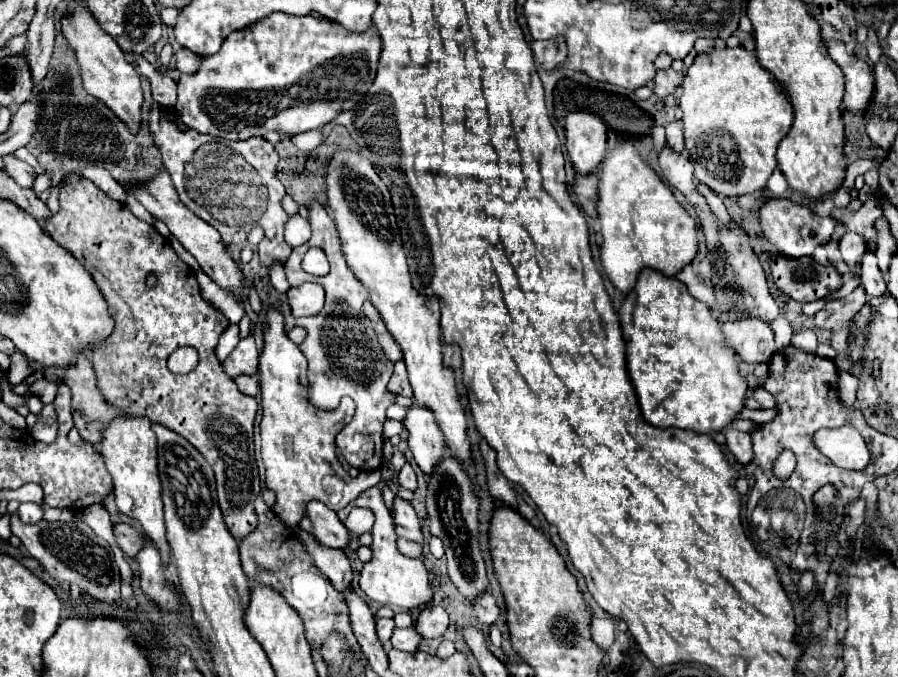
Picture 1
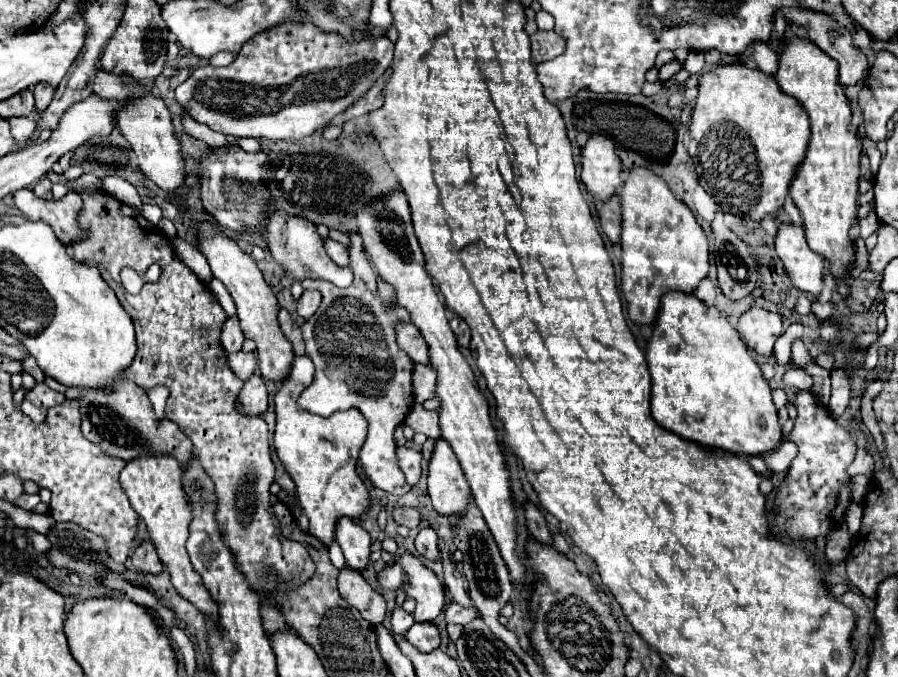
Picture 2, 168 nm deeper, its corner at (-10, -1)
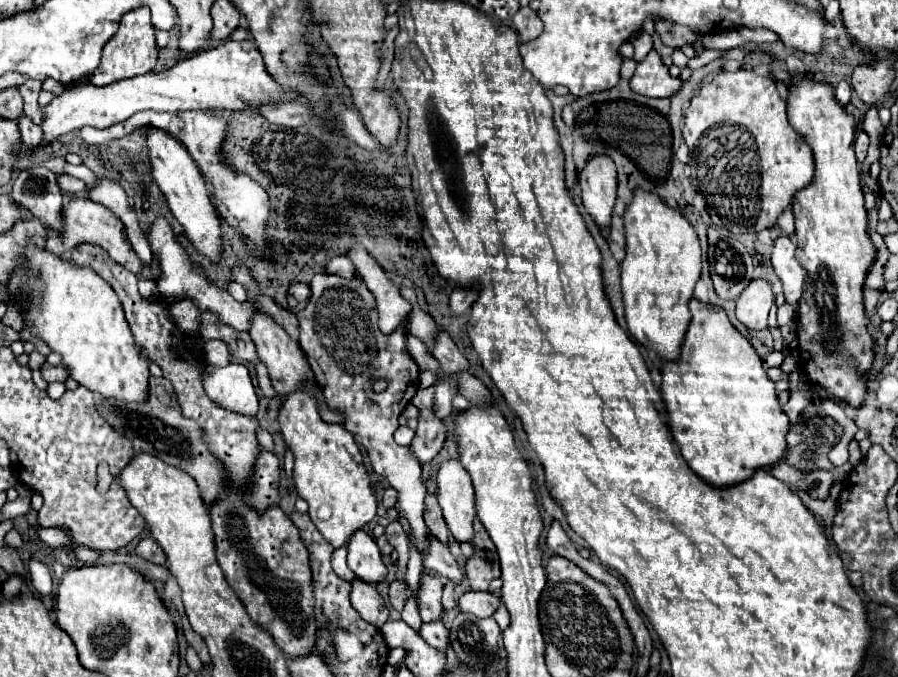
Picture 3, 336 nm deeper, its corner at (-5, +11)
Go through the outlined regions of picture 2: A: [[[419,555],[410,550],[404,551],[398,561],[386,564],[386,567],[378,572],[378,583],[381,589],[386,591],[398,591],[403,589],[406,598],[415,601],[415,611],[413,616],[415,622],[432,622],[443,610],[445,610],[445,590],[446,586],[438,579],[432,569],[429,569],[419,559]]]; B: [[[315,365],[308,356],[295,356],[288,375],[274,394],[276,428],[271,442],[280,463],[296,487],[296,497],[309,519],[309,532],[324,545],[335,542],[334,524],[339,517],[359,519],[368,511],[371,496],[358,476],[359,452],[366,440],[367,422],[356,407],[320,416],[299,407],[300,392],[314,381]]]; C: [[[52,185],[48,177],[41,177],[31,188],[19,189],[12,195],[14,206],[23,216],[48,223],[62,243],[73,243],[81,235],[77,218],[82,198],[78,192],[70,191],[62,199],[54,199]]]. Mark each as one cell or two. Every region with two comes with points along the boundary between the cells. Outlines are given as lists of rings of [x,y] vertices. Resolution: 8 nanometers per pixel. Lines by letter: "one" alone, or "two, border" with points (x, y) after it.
A: one
B: one
C: two, border (31, 188), (37, 196), (48, 199), (53, 198)

